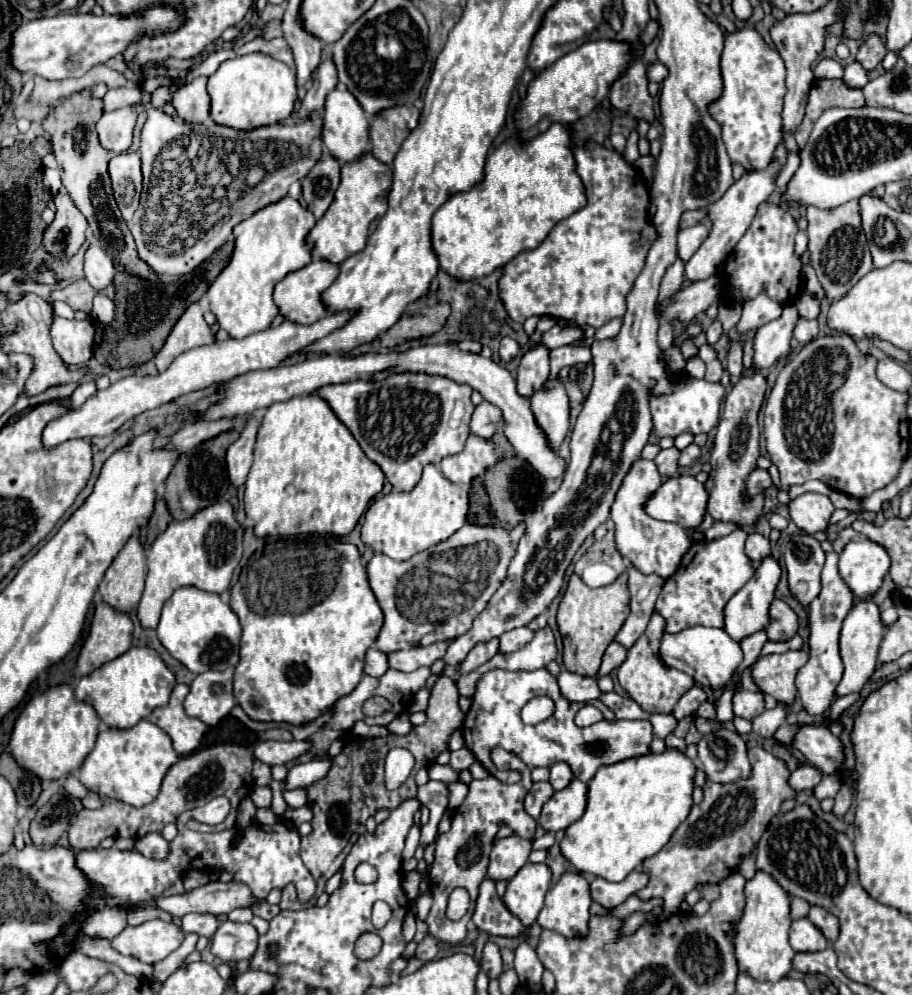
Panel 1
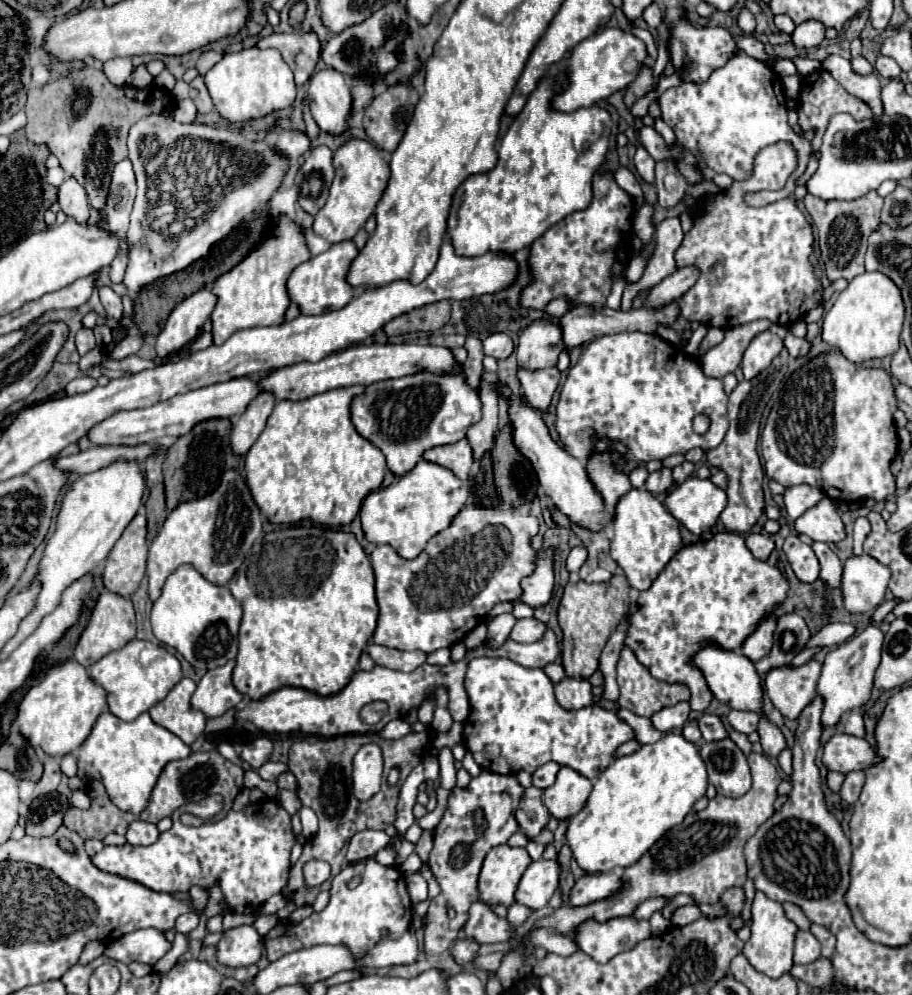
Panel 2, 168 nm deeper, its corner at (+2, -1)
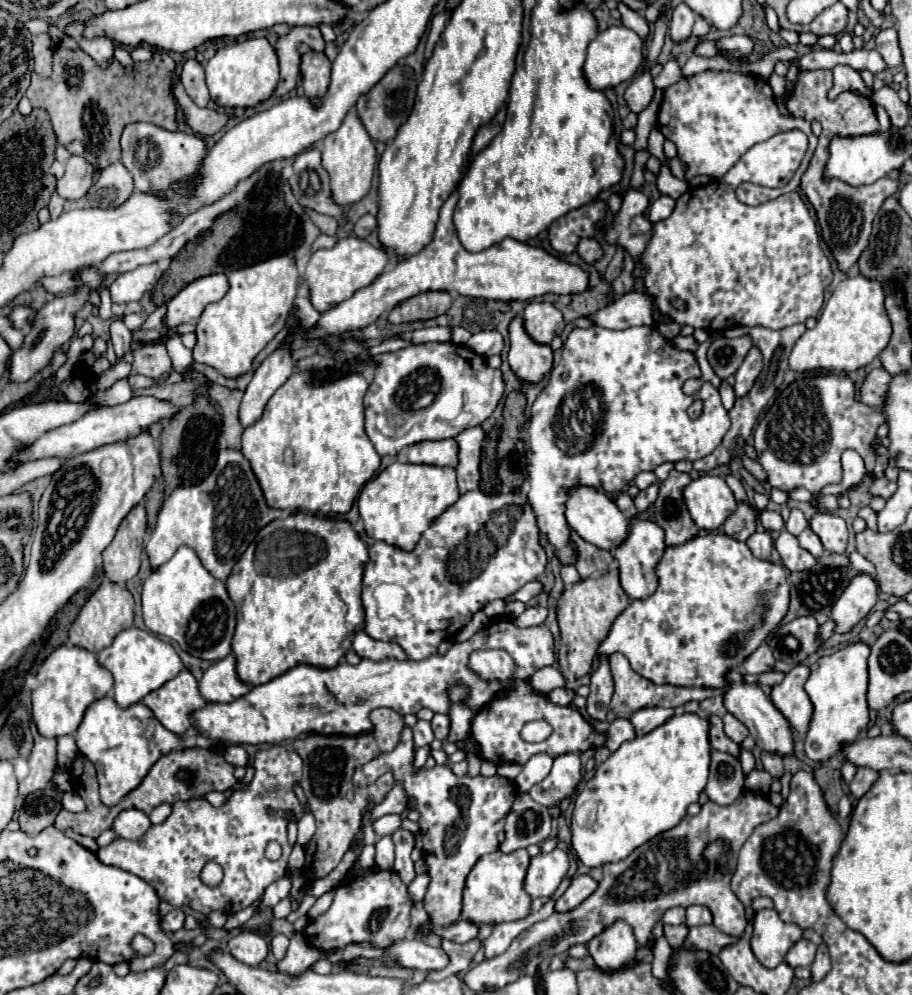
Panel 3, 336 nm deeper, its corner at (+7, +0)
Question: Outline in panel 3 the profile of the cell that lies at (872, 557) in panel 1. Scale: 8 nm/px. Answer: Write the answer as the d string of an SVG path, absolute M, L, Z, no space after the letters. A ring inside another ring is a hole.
M858 574L852 578L848 588L842 592L838 602L832 606L832 622L836 634L846 634L862 618L870 614L878 602L878 586L872 576Z

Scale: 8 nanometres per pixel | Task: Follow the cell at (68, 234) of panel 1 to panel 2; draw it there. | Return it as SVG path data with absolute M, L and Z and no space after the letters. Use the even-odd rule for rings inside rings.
M69 177L69 179L63 181L63 185L59 187L59 201L57 203L61 205L61 211L67 217L71 217L75 221L81 221L81 225L87 223L91 207L89 207L85 189L75 179Z

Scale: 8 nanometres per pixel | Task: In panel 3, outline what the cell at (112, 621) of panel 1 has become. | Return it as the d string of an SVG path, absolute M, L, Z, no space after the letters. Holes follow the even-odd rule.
M108 578L98 586L98 590L88 598L88 602L78 612L76 620L70 626L70 644L82 646L92 652L100 652L102 648L110 646L116 634L126 628L132 628L134 620L134 598L126 586L110 582Z

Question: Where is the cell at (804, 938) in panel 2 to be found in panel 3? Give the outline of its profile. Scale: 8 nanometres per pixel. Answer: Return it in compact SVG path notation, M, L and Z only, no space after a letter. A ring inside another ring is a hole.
M800 940L800 942L796 942L790 950L788 950L788 954L786 954L786 962L792 966L792 968L796 968L796 966L810 966L812 964L812 960L814 960L814 956L816 956L816 944L812 944L810 940Z

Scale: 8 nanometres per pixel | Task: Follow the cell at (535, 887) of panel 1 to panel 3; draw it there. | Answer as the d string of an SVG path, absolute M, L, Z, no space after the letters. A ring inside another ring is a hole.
M554 848L548 854L538 854L536 858L532 858L526 874L526 892L534 898L552 896L562 878L568 874L568 868L568 854L560 848Z

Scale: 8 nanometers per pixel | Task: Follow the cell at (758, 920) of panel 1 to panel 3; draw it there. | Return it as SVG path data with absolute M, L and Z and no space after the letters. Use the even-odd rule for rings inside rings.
M776 910L756 912L752 952L766 968L776 968L780 962L784 962L788 948L792 948L792 944L796 944L800 938L802 928L798 924L780 920Z

